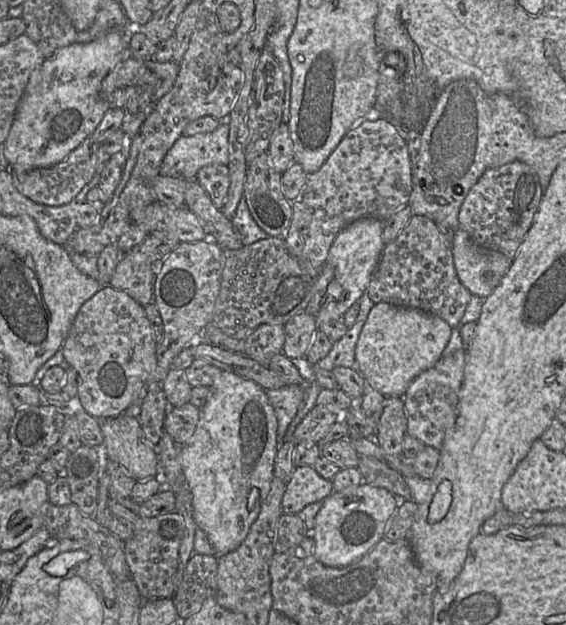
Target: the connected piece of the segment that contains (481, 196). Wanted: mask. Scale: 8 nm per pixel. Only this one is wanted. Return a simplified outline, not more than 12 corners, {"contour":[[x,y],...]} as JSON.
{"contour":[[514,161],[487,169],[459,227],[513,260],[544,189]]}

